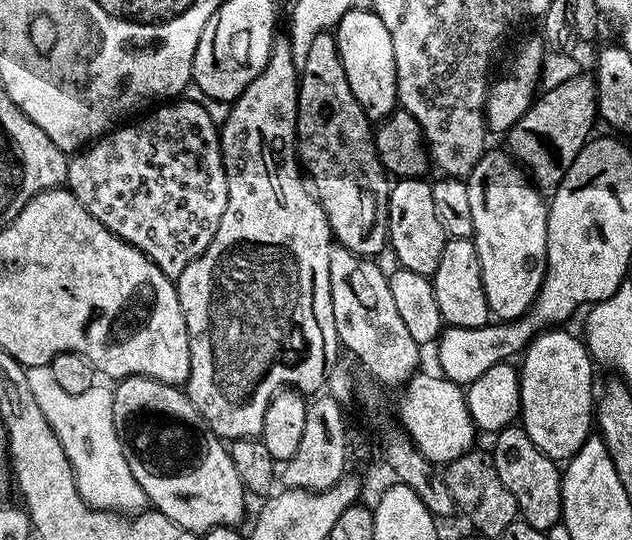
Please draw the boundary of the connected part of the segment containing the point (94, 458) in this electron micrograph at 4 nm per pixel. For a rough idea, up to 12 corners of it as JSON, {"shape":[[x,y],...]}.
{"shape":[[51,365],[26,383],[91,509],[148,505],[122,451],[112,389],[70,395]]}

